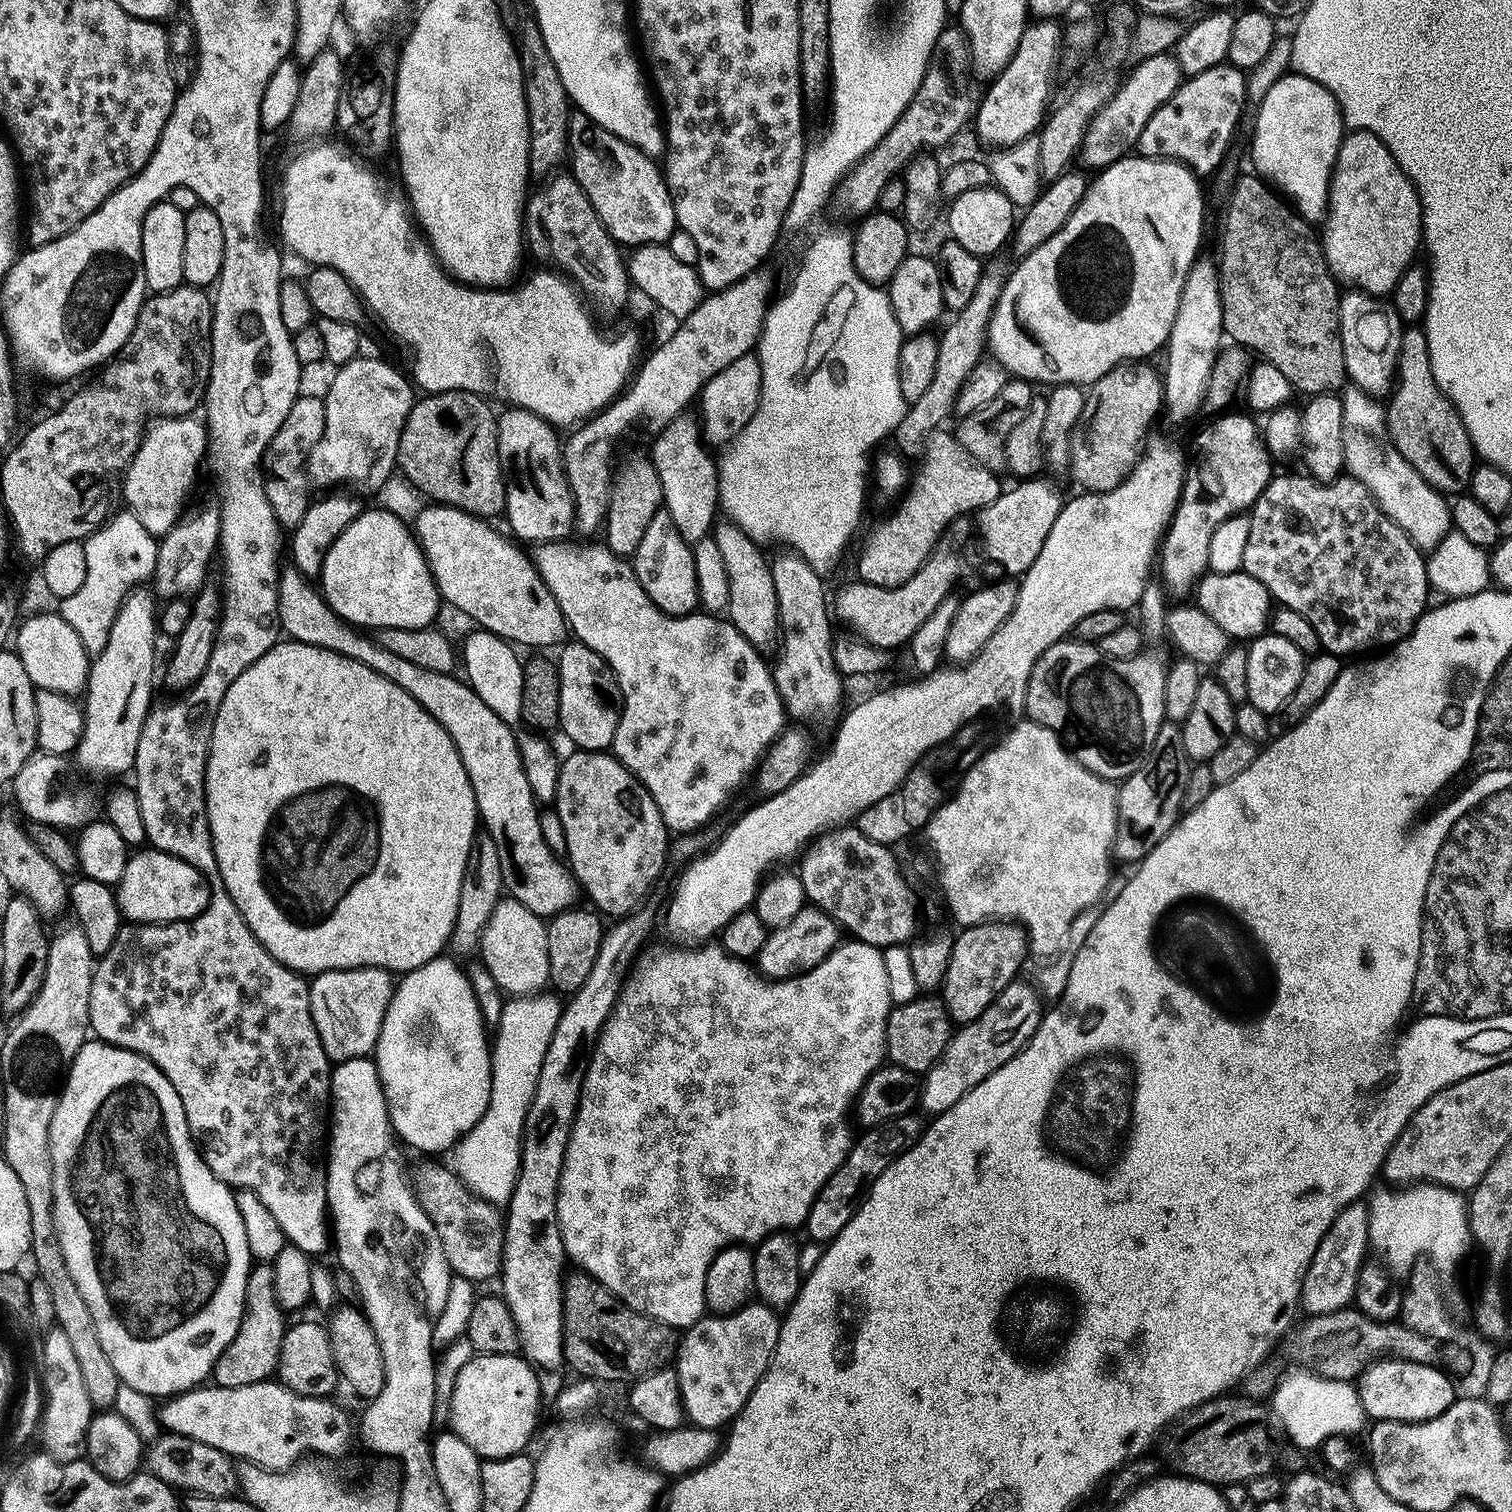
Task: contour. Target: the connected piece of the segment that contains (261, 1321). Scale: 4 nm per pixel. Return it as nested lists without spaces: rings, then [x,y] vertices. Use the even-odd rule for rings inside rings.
[[[268,1262],[253,1263],[246,1282],[244,1317],[240,1320],[238,1334],[234,1334],[230,1346],[226,1346],[226,1350],[222,1350],[214,1362],[211,1383],[218,1388],[237,1388],[269,1379],[276,1370],[276,1359],[280,1353],[285,1327],[286,1313],[274,1294],[272,1265]]]

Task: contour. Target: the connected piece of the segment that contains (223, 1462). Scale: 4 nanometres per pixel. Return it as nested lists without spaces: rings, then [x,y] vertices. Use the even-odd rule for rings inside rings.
[[[164,1432],[153,1444],[147,1445],[146,1468],[153,1476],[169,1484],[173,1490],[184,1494],[228,1498],[238,1488],[237,1465],[233,1457],[227,1456],[214,1446],[206,1446],[206,1442],[173,1432]]]

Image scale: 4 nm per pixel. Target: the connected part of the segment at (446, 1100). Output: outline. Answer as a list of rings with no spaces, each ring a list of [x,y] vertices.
[[[444,959],[431,960],[399,977],[374,1049],[374,1063],[380,1075],[384,1101],[388,1103],[392,1131],[401,1141],[409,1140],[420,1152],[444,1152],[448,1147],[449,1151],[459,1144],[482,1114],[486,1114],[490,1102],[492,1053],[489,1037],[488,1040],[484,1037],[480,1004],[471,982],[452,961]]]

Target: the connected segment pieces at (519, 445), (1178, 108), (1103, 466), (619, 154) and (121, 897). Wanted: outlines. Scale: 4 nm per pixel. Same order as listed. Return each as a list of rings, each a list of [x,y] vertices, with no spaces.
[[[525,408],[505,409],[496,416],[496,437],[501,461],[506,465],[503,515],[508,516],[511,535],[520,542],[563,541],[567,537],[564,535],[573,531],[576,506],[564,467],[561,437],[556,437],[557,429]]]
[[[1225,62],[1210,70],[1202,70],[1202,74],[1187,77],[1178,86],[1176,93],[1161,108],[1154,110],[1150,122],[1146,122],[1142,134],[1138,134],[1135,151],[1152,160],[1176,160],[1196,173],[1197,177],[1205,178],[1204,176],[1210,175],[1223,162],[1224,155],[1232,144],[1232,135],[1236,132],[1236,126],[1240,122],[1240,115],[1244,112],[1247,99],[1245,69],[1236,68],[1233,64]]]
[[[1148,362],[1114,366],[1087,389],[1082,418],[1072,435],[1070,473],[1086,492],[1109,492],[1134,470],[1149,439],[1148,431],[1162,412],[1162,376]]]
[[[576,110],[568,117],[568,154],[567,163],[572,163],[570,175],[589,196],[598,218],[601,219],[606,230],[616,240],[618,245],[639,246],[642,244],[667,244],[678,225],[674,214],[674,202],[668,189],[668,182],[664,179],[661,165],[653,157],[638,150],[635,144],[626,142],[615,136],[610,130],[598,126],[588,119],[583,112]]]
[[[144,846],[129,855],[114,891],[116,905],[125,921],[133,924],[173,924],[176,920],[192,920],[202,914],[208,905],[210,889],[204,873],[190,866],[190,862],[182,862],[182,858]]]

